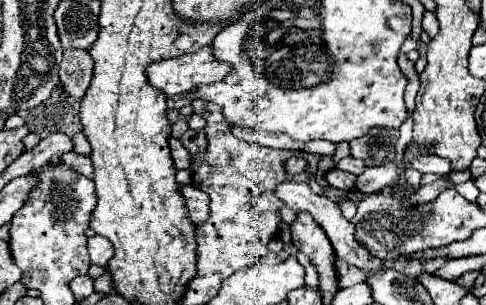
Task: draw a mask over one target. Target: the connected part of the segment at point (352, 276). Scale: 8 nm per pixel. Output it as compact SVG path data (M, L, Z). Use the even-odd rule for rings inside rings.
M337 259L337 271L341 271L341 281L339 281L339 287L349 287L349 285L357 285L361 281L365 281L365 271L357 269L357 267L351 267L351 265L345 265L343 261Z

